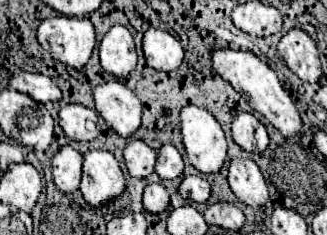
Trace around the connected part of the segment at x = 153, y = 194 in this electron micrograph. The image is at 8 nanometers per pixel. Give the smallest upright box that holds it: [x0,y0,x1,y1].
[144,183,170,213]

